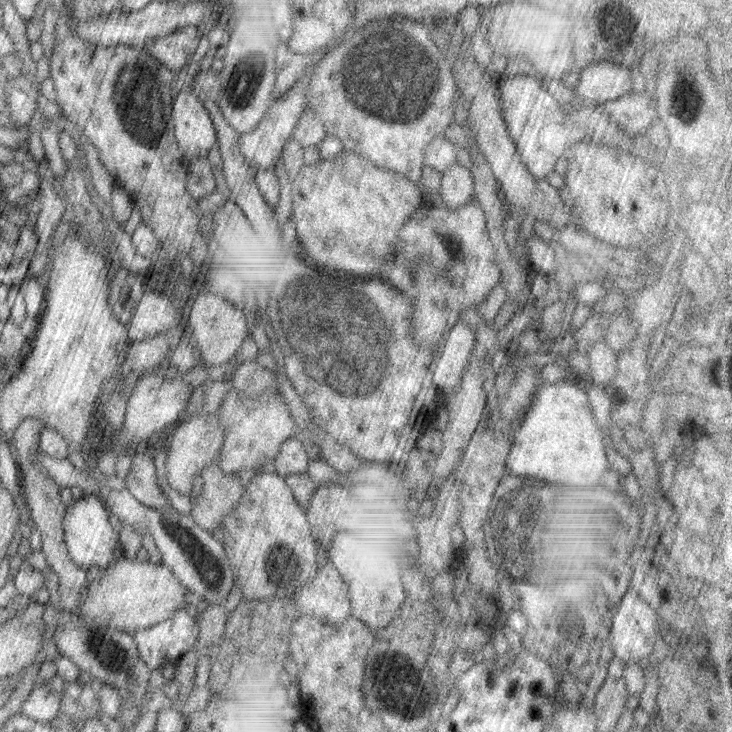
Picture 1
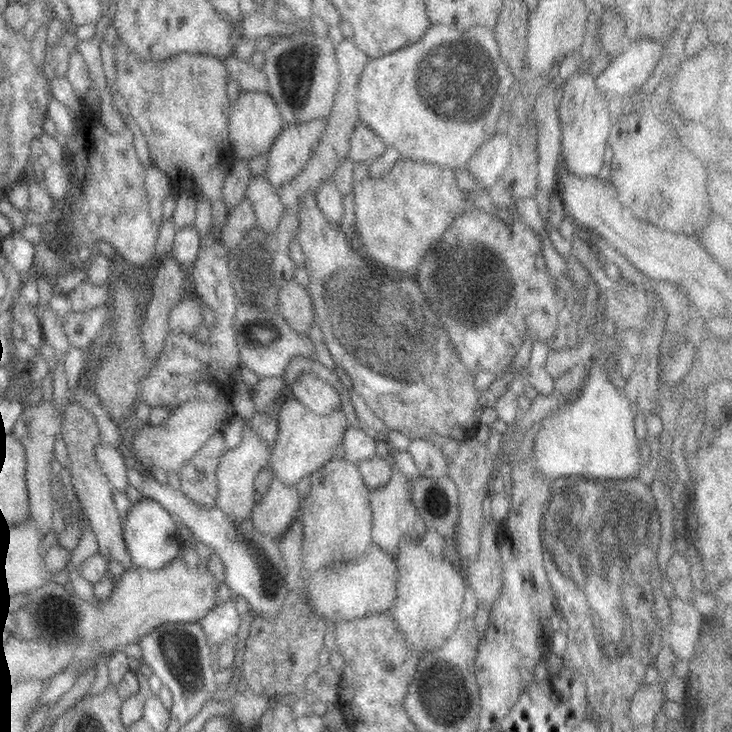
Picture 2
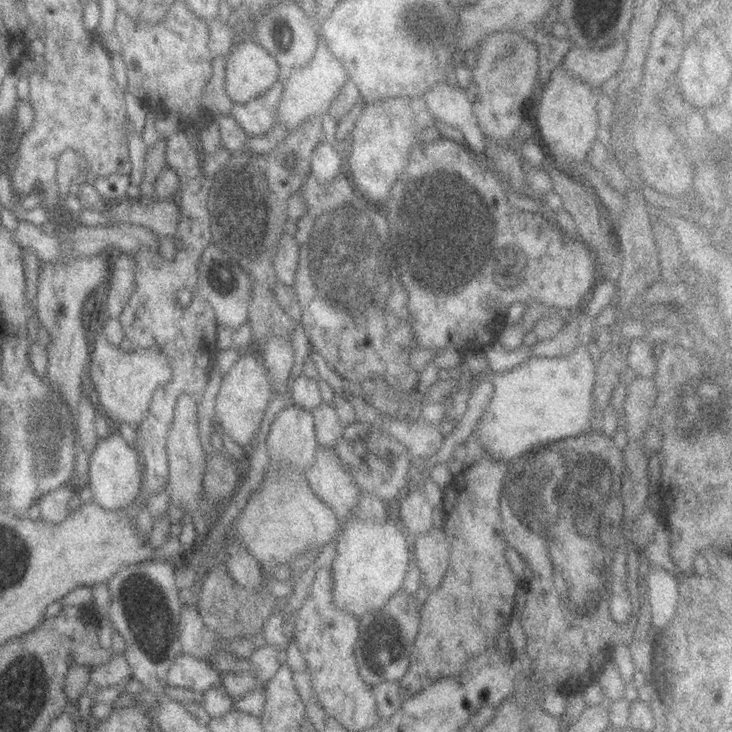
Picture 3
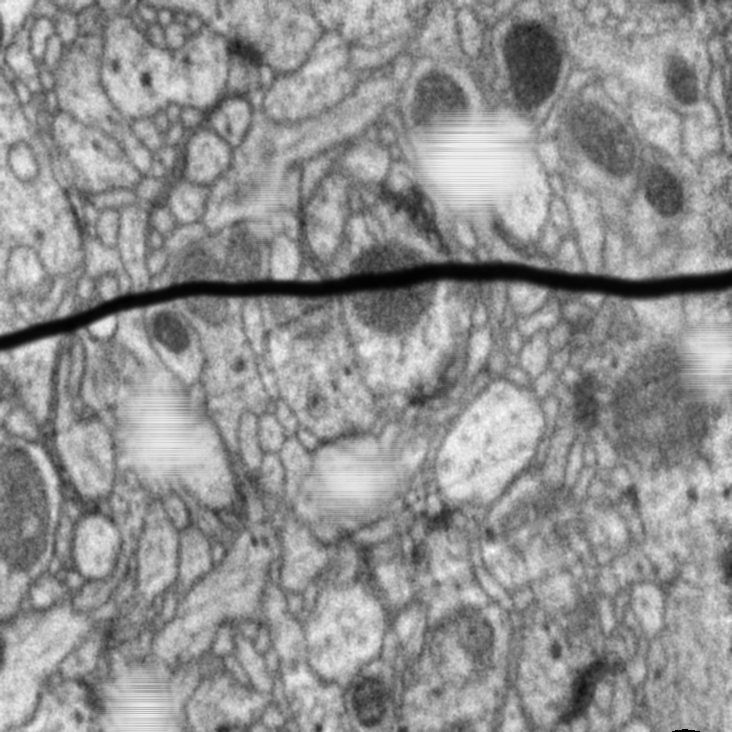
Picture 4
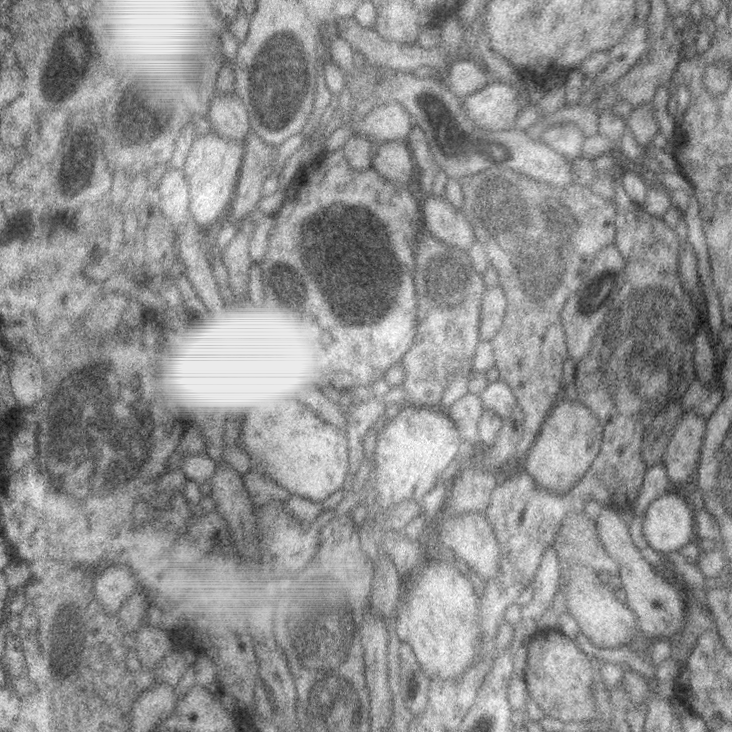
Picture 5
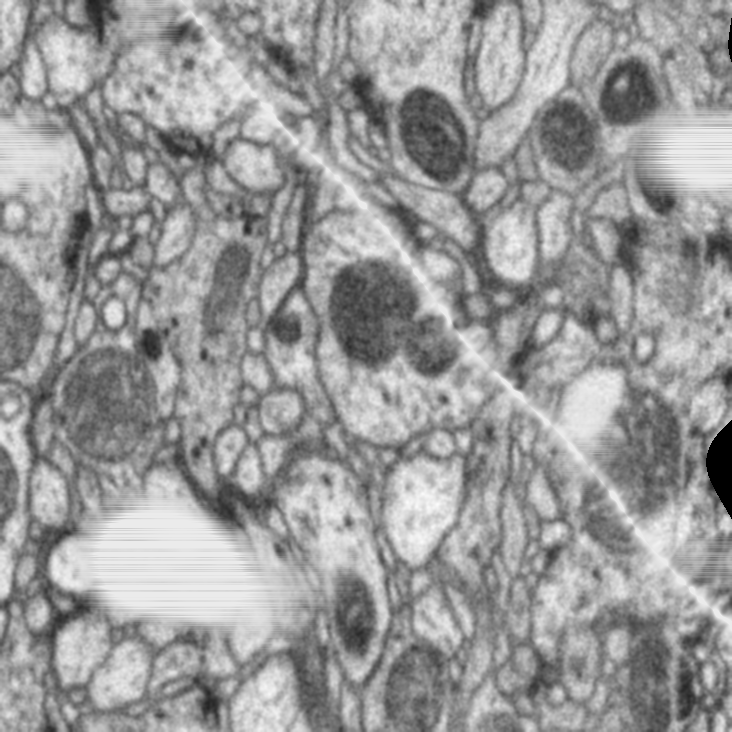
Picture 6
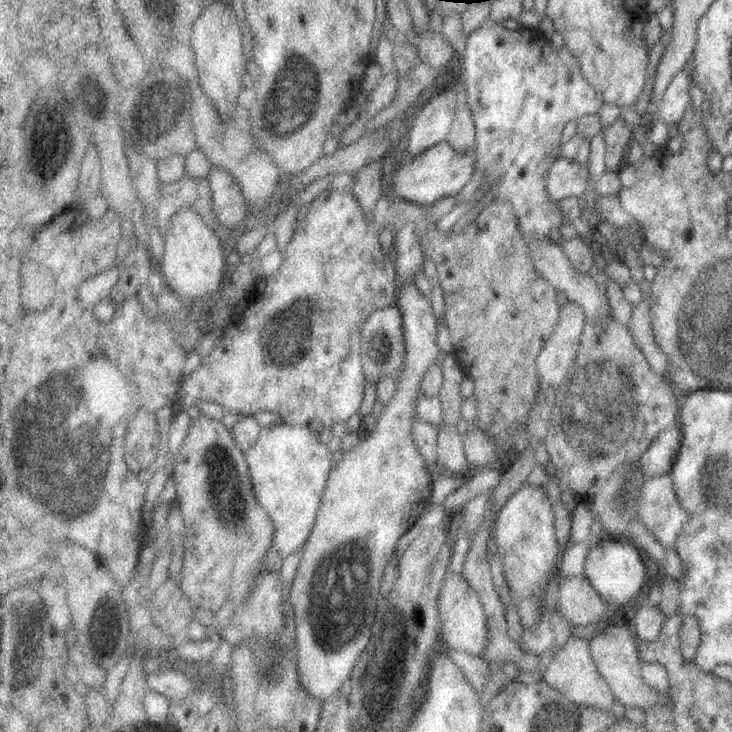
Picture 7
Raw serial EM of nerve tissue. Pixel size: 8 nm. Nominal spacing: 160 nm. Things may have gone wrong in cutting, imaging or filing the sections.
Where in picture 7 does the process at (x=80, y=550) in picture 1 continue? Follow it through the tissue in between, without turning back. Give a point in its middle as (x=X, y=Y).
(x=614, y=568)

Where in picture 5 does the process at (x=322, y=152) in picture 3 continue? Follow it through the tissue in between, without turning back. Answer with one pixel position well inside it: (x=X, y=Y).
(x=446, y=222)

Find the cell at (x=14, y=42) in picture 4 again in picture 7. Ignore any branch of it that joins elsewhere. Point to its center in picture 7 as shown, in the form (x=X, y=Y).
(x=677, y=101)

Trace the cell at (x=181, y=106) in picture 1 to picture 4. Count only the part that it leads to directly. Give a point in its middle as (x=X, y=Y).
(x=207, y=157)

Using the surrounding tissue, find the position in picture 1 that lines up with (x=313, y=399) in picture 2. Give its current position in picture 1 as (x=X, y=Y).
(x=248, y=405)

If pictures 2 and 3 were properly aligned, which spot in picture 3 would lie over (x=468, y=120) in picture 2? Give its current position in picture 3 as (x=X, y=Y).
(x=436, y=62)

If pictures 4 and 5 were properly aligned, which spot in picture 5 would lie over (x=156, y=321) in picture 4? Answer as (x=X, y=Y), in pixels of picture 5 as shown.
(x=604, y=280)

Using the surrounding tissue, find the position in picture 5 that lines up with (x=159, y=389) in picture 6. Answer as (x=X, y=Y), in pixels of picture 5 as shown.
(x=591, y=339)

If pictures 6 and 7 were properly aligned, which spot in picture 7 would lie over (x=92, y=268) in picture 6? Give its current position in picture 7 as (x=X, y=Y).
(x=629, y=268)

